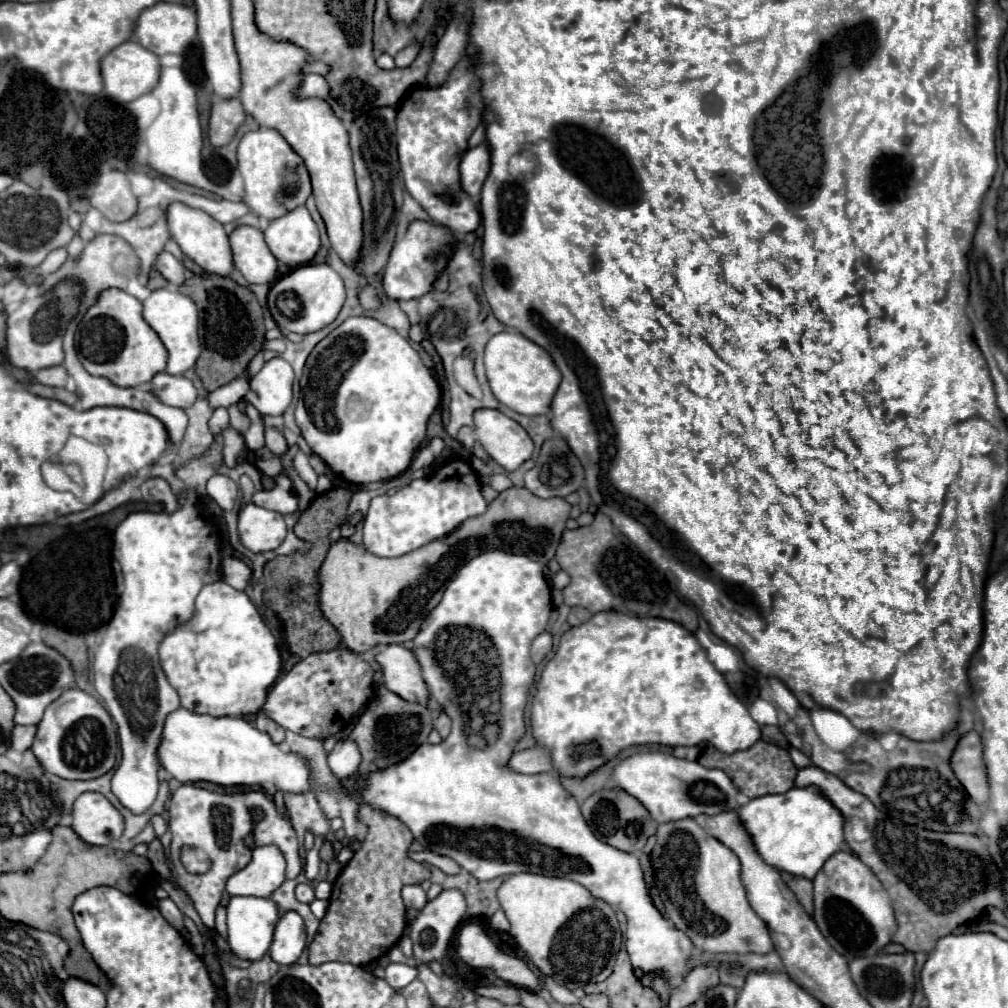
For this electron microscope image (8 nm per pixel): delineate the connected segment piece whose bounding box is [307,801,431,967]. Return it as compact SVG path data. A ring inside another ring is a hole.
M359 801L357 819L367 825L367 837L333 883L327 913L307 949L311 965L341 961L365 967L383 957L401 939L407 927L407 909L401 899L401 889L405 885L423 883L431 877L431 871L423 863L409 859L409 847L415 837L403 821L367 805L365 801Z

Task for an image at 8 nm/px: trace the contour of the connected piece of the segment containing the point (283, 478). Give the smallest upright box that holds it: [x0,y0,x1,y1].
[253,475,299,515]

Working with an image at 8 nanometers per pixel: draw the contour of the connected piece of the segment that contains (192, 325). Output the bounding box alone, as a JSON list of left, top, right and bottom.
[143,289,201,375]

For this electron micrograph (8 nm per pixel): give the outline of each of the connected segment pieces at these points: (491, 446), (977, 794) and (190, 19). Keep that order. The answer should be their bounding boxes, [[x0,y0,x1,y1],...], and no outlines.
[[475,409,533,471],[949,731,989,805],[133,1,197,55]]

